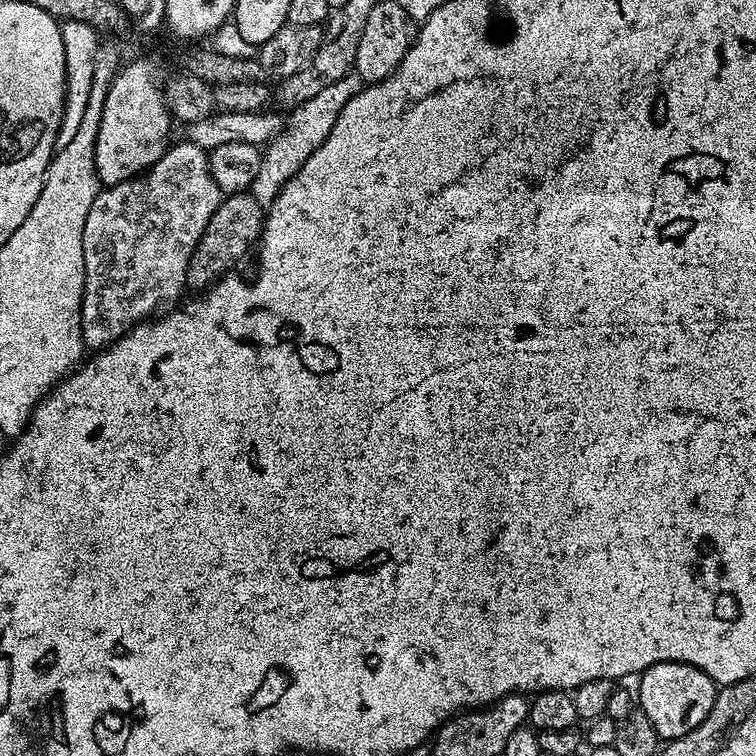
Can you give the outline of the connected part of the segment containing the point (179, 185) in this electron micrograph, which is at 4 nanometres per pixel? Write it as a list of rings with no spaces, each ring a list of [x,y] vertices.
[[[175,144],[165,150],[147,172],[101,190],[94,198],[94,206],[90,206],[90,214],[86,214],[86,226],[82,230],[84,293],[80,307],[85,349],[107,348],[134,325],[143,324],[161,310],[175,305],[172,303],[181,299],[180,291],[185,291],[186,270],[194,246],[198,246],[198,238],[202,238],[202,230],[206,230],[206,222],[210,222],[210,214],[218,210],[222,193],[210,174],[208,152],[196,144]]]

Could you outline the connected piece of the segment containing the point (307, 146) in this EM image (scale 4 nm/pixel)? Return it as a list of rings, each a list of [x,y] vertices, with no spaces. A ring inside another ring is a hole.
[[[346,75],[319,91],[314,98],[307,99],[287,113],[287,127],[274,139],[268,141],[263,149],[258,174],[254,177],[250,189],[259,204],[265,206],[271,204],[273,198],[282,190],[282,186],[286,186],[286,182],[290,182],[290,178],[294,178],[294,174],[302,170],[306,158],[310,158],[310,154],[314,154],[314,150],[318,150],[318,146],[326,142],[334,122],[338,122],[338,114],[342,114],[342,106],[346,106],[346,102],[350,102],[350,98],[357,96],[365,86],[366,84],[357,75]]]

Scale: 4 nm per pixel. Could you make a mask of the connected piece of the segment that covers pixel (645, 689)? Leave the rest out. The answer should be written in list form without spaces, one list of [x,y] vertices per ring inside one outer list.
[[[662,662],[650,666],[639,673],[639,680],[639,711],[644,712],[650,722],[654,722],[654,730],[664,742],[682,738],[698,727],[702,718],[710,714],[718,691],[717,684],[701,668],[678,662]]]

